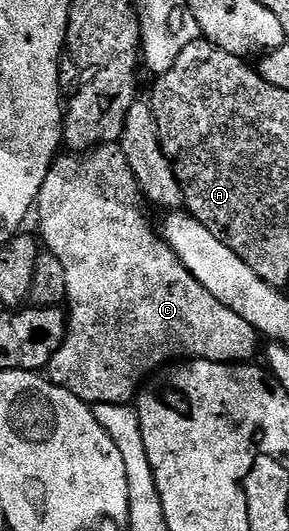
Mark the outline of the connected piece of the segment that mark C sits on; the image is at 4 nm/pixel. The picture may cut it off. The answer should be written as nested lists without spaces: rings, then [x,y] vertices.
[[[116,143],[102,144],[86,153],[83,158],[77,154],[58,155],[52,166],[47,170],[47,178],[43,178],[43,186],[37,195],[35,205],[35,220],[41,227],[39,240],[42,245],[59,262],[63,262],[63,270],[67,274],[67,327],[65,329],[65,341],[63,346],[51,358],[47,369],[48,379],[54,384],[68,390],[71,394],[84,400],[86,404],[129,404],[136,397],[139,389],[146,383],[147,378],[152,377],[162,366],[170,362],[185,362],[190,360],[210,360],[220,364],[244,364],[254,359],[253,355],[257,352],[257,340],[259,333],[252,328],[235,310],[227,310],[219,298],[207,294],[207,290],[194,276],[189,273],[179,262],[179,258],[170,250],[164,239],[149,225],[149,220],[145,217],[145,212],[141,209],[143,197],[141,188],[137,184],[135,174],[131,174],[131,166],[127,166],[127,158],[119,150]]]

